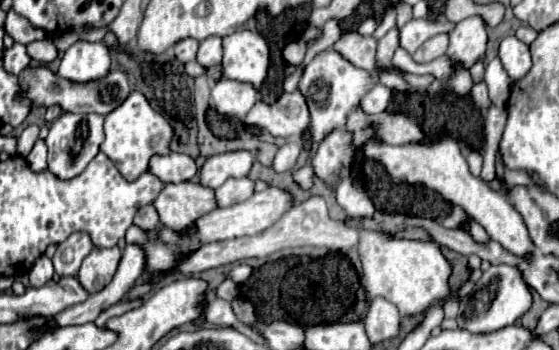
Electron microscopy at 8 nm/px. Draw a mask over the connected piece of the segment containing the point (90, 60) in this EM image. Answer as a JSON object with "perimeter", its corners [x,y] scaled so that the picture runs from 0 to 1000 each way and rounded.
{"perimeter":[[[132,123],[111,163],[104,214],[132,237],[161,237],[190,220],[197,203],[197,157],[182,123]]]}

